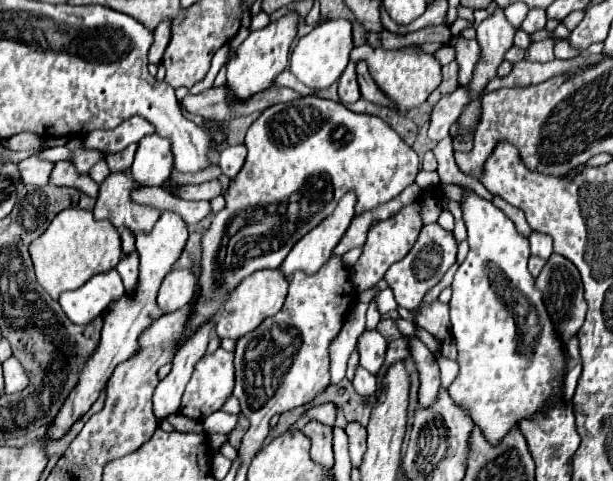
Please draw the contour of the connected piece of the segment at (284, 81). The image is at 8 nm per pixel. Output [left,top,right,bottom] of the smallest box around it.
[274,69,316,96]

